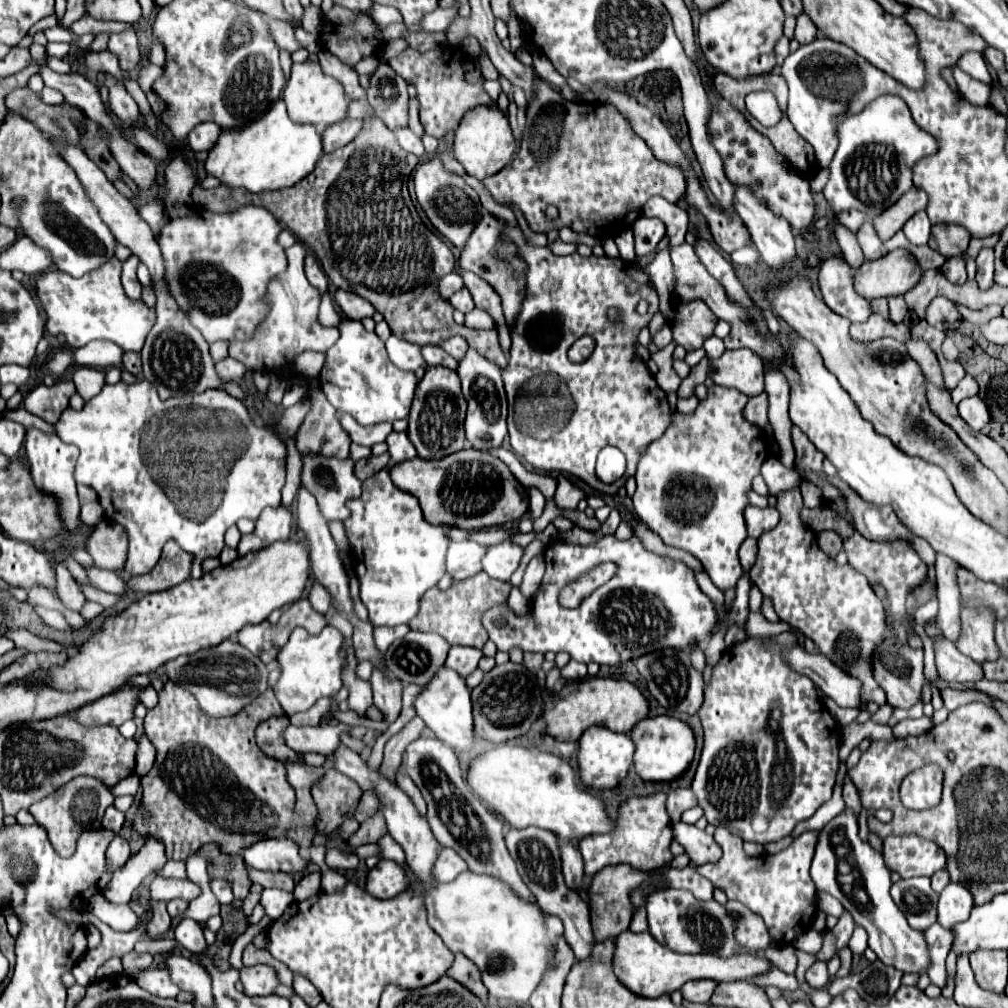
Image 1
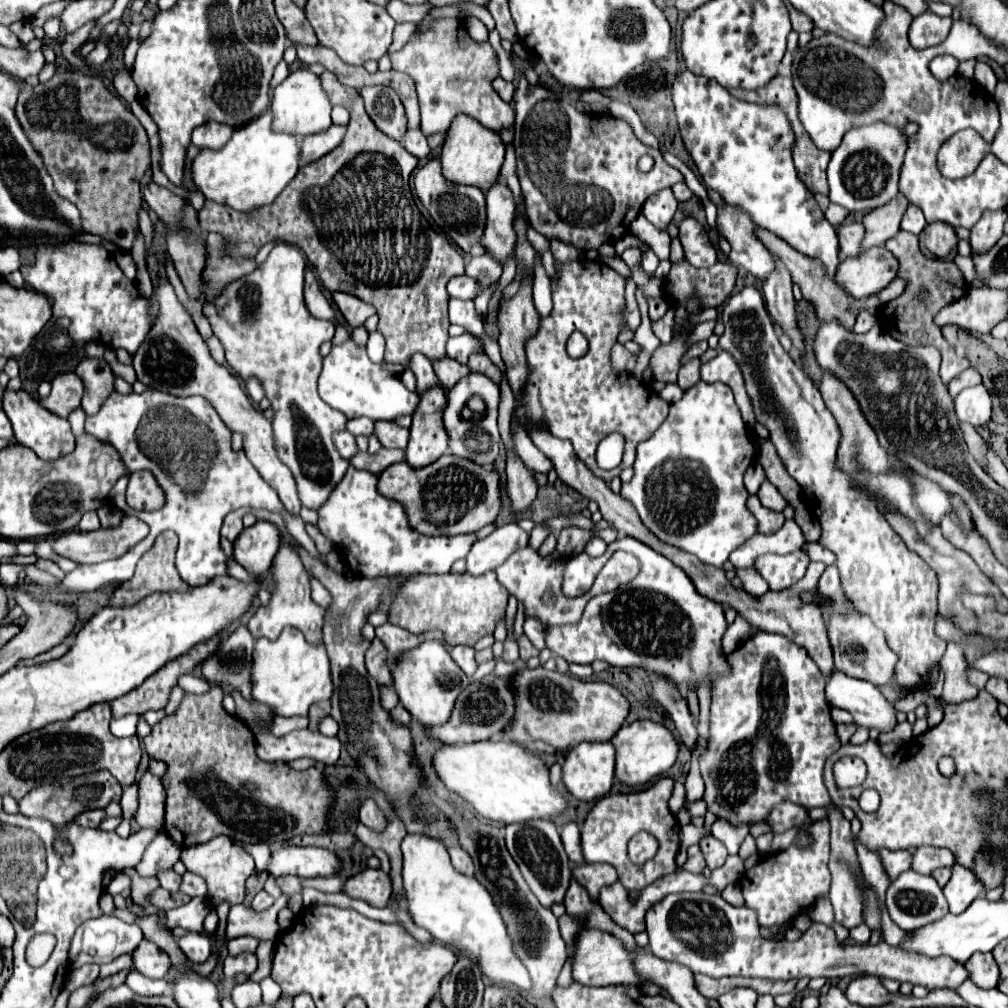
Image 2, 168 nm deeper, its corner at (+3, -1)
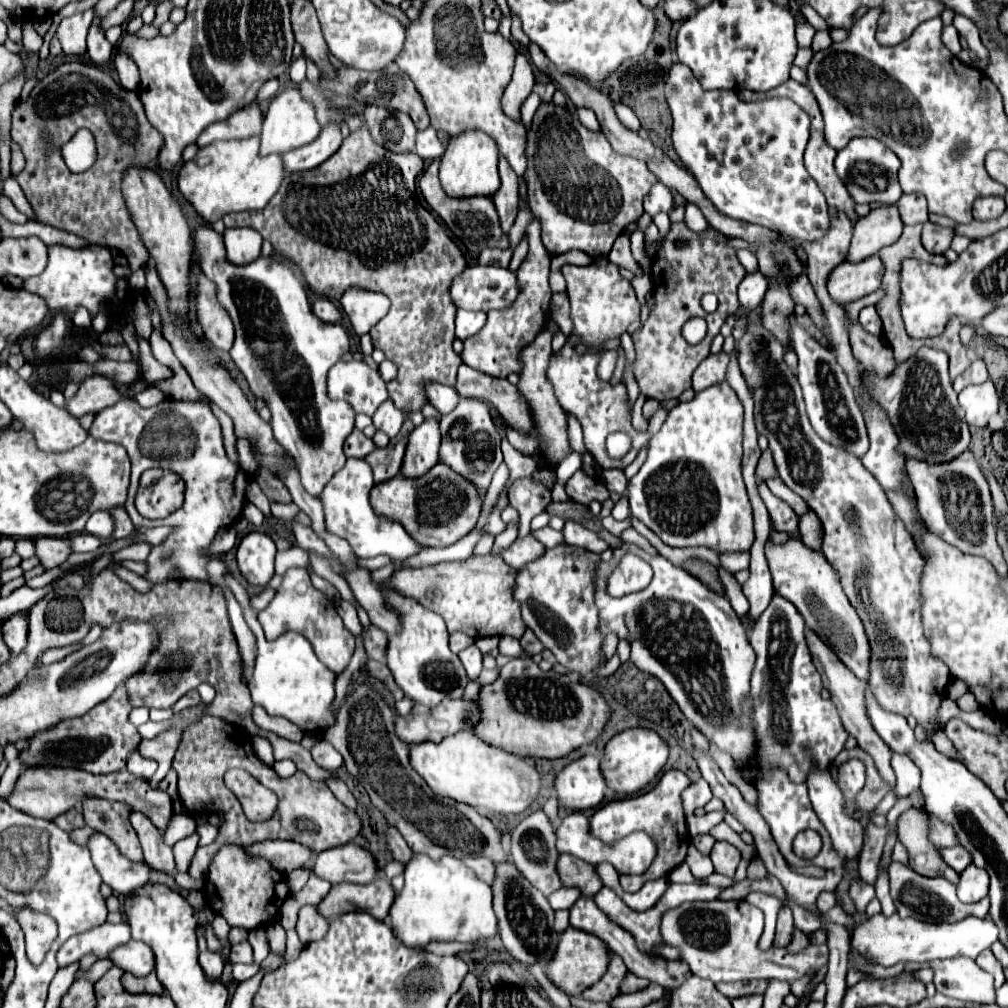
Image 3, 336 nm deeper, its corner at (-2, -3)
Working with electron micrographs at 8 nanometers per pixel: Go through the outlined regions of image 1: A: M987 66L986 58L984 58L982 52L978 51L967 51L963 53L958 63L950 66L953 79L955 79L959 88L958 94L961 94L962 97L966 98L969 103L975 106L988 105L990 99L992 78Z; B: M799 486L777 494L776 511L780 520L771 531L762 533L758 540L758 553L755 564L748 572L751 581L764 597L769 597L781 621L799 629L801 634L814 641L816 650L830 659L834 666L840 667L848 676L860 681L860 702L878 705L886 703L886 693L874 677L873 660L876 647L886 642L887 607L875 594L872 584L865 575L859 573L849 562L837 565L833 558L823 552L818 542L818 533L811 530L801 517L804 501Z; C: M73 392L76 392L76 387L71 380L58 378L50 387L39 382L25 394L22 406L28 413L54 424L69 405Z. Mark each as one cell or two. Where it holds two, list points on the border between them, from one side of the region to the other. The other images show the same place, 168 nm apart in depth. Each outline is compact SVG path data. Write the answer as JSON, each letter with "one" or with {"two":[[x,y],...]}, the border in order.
{"A":{"two":[[956,63],[975,78],[991,85]]},"B":"one","C":"one"}

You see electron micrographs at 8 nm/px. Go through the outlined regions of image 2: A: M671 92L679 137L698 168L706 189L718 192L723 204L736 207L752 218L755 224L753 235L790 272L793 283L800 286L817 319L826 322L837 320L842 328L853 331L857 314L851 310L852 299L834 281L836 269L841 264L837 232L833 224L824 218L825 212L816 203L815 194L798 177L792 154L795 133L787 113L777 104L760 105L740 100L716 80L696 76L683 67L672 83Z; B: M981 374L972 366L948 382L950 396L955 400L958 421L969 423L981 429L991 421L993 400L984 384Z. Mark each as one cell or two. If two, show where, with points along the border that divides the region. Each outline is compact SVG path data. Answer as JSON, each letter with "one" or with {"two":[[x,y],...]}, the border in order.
{"A":{"two":[[755,227],[764,227],[772,231],[787,241],[797,251],[817,259],[833,279]]},"B":{"two":[[980,383],[962,389],[953,398]]}}

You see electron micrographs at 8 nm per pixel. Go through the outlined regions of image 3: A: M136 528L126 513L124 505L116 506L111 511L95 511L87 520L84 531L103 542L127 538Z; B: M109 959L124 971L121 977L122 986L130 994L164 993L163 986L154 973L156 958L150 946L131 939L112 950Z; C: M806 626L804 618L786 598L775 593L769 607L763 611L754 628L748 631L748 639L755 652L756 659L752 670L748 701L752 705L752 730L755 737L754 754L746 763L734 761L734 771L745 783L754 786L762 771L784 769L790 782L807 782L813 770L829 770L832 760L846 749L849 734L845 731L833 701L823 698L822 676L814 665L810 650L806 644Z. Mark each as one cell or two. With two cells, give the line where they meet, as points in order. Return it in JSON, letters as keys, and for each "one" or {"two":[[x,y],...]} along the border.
{"A":{"two":[[109,511],[108,513],[113,522],[113,530],[109,539]]},"B":{"two":[[124,972],[128,971],[137,976],[153,973]]},"C":"one"}

